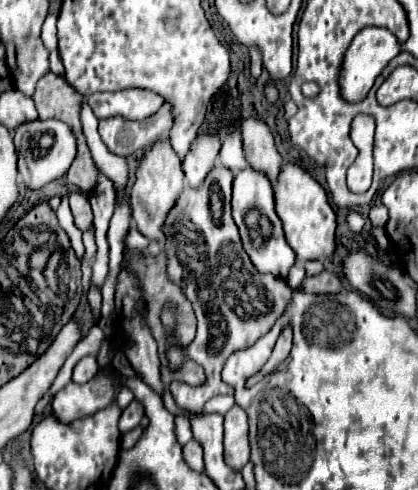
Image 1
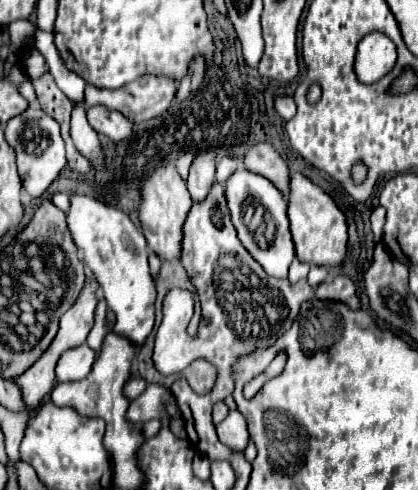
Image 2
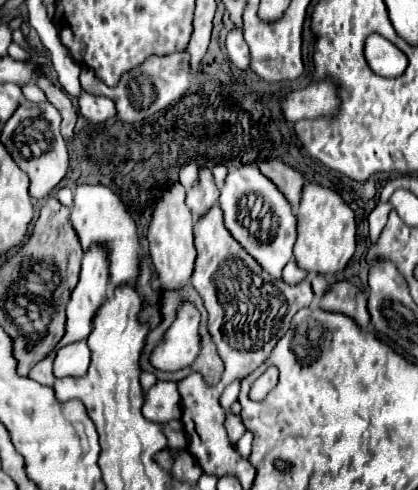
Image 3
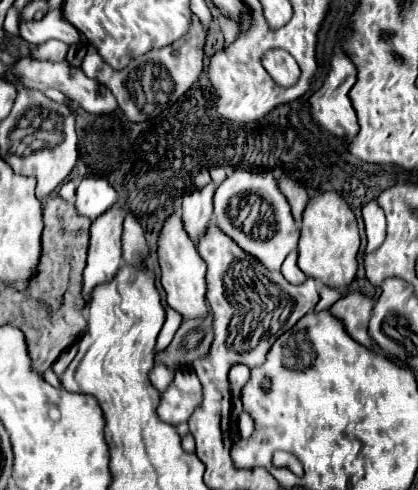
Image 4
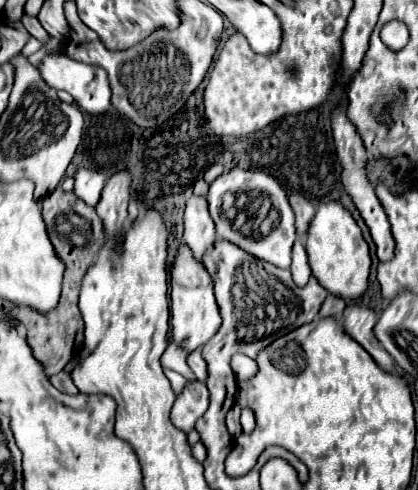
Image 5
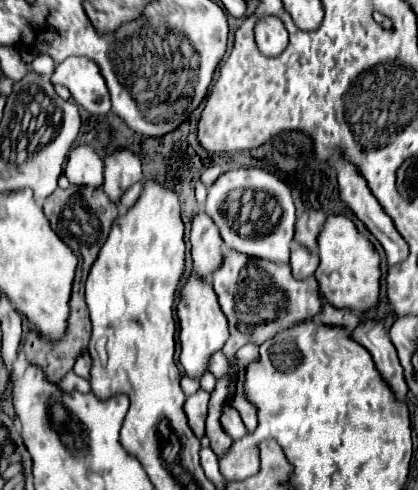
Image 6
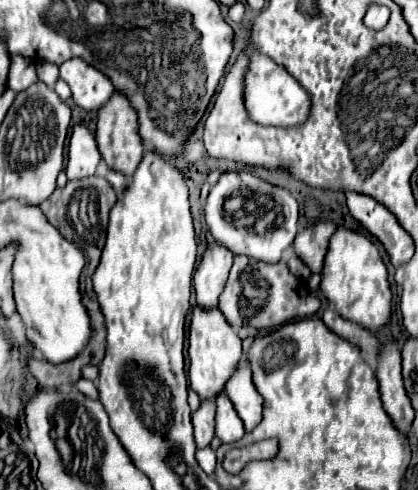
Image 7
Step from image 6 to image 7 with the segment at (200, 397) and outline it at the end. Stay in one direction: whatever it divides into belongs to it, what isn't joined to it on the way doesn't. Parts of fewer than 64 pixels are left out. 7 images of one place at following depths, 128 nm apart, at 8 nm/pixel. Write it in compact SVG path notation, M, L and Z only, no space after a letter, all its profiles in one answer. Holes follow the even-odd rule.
M204 400L202 406L194 412L192 424L194 424L194 440L198 448L210 446L212 438L216 436L216 404L212 400Z

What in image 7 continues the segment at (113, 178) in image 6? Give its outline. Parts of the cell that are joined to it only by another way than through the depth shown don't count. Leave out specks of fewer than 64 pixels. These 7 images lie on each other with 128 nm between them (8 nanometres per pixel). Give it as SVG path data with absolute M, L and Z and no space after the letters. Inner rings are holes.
M114 90L112 100L108 100L108 104L104 104L104 108L98 110L96 144L98 144L98 150L104 158L104 162L108 164L108 168L118 170L124 176L132 176L132 172L140 164L144 148L142 148L142 140L140 140L140 134L138 134L136 110L132 108L132 104L128 104L128 96L124 96L124 92Z

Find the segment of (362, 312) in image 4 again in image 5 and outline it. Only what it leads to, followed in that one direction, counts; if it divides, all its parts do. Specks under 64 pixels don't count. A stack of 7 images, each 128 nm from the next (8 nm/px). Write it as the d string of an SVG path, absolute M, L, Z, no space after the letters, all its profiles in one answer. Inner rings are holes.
M350 304L344 310L344 330L350 334L360 346L368 350L368 354L376 360L376 364L386 372L396 372L396 362L388 352L384 352L382 344L374 336L378 314L362 304Z

